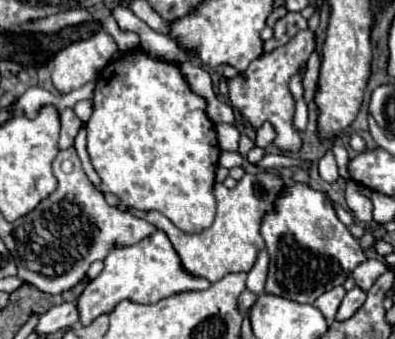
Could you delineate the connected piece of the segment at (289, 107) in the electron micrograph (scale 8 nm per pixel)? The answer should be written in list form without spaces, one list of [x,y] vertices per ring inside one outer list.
[[[300,31],[284,47],[278,47],[272,53],[266,53],[254,59],[246,69],[246,79],[236,77],[228,81],[230,103],[236,109],[240,109],[240,113],[246,117],[246,121],[252,127],[260,127],[264,121],[270,121],[276,129],[274,145],[278,145],[280,151],[296,151],[302,145],[300,133],[292,127],[294,97],[288,89],[288,83],[296,73],[306,71],[306,61],[312,51],[314,51],[314,33]]]

